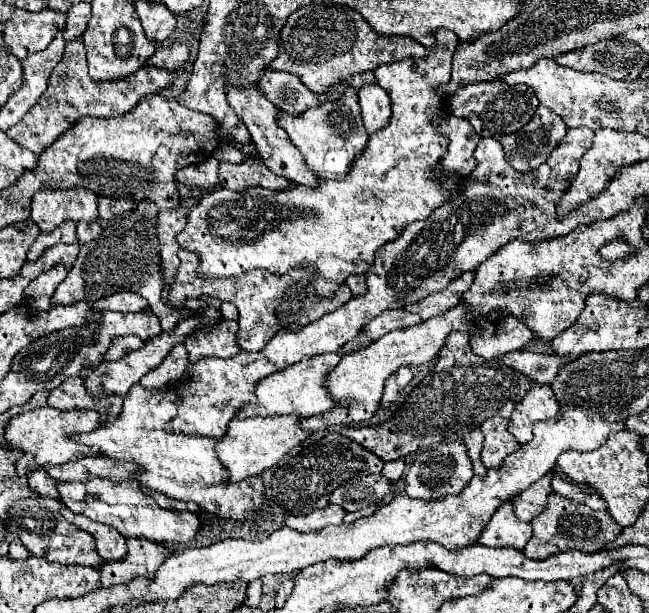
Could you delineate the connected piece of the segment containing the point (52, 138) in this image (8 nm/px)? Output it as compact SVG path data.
M82 38L72 40L66 44L66 52L62 56L62 60L56 64L56 68L52 70L52 76L48 80L48 88L46 92L40 96L38 104L12 128L8 128L8 136L36 152L42 154L42 150L46 150L48 146L52 146L74 122L78 122L78 118L82 116L100 116L100 118L110 118L110 116L120 116L130 112L142 98L150 96L150 94L160 94L162 90L172 86L172 72L166 68L158 68L158 66L146 66L142 70L138 70L136 74L122 78L122 80L114 80L114 82L96 82L88 76L88 66L86 66L86 52L84 52L84 44Z

